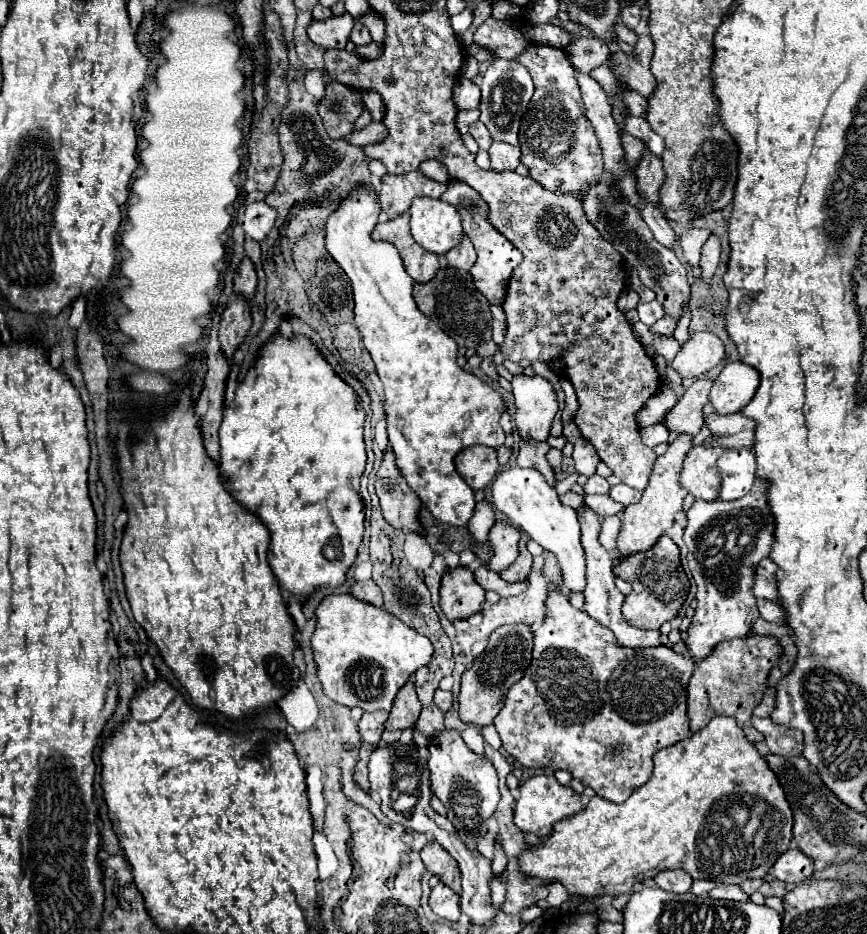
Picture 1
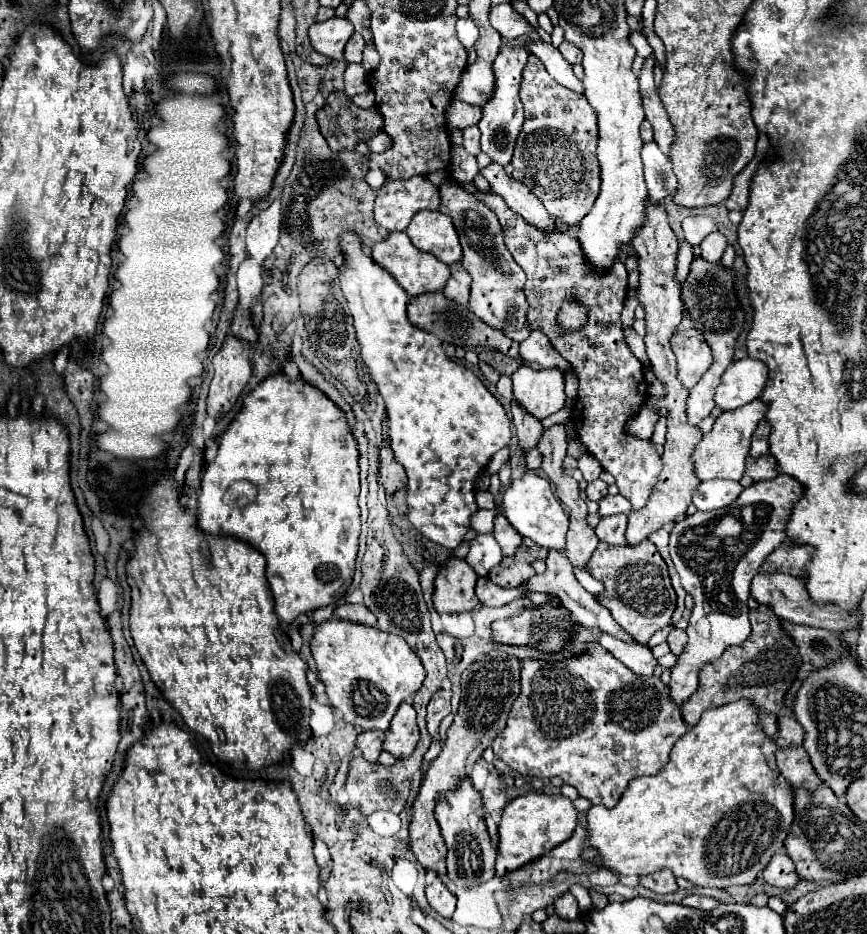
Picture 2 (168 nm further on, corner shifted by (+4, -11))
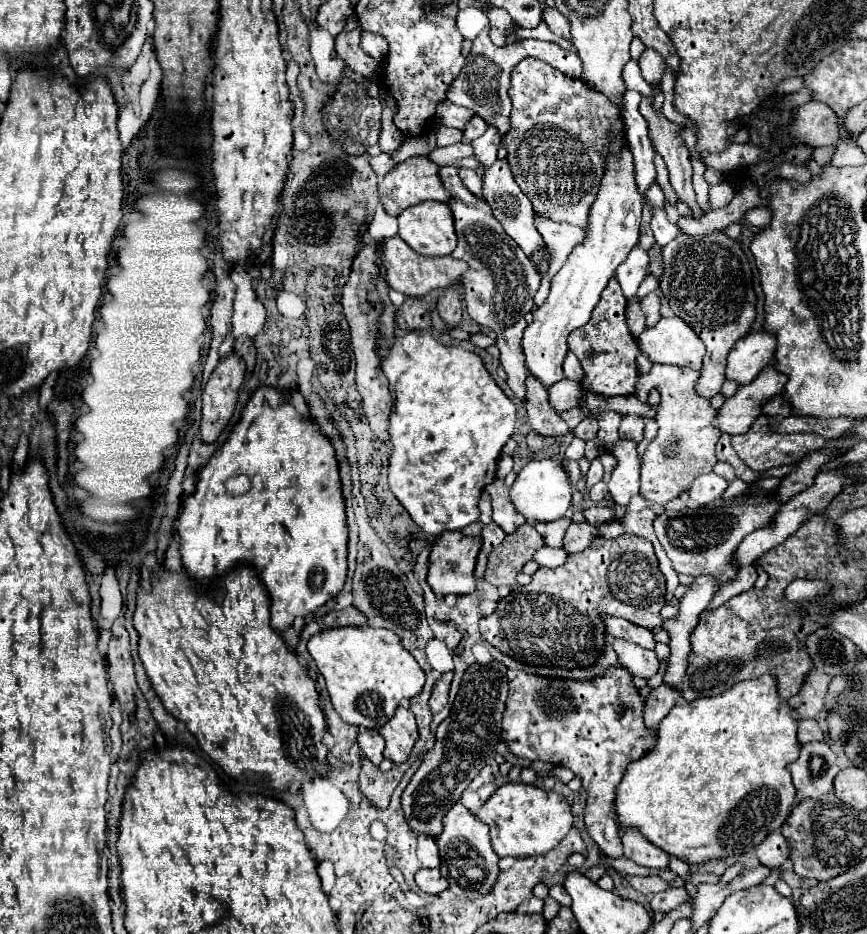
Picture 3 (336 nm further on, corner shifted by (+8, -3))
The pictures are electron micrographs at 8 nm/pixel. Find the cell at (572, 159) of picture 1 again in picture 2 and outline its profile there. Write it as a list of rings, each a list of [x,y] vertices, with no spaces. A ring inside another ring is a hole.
[[[542,67],[542,73],[522,73],[520,99],[526,119],[512,157],[512,177],[522,181],[552,217],[574,229],[582,217],[590,213],[600,191],[596,111],[588,105],[584,95],[560,87],[548,75],[546,67]]]

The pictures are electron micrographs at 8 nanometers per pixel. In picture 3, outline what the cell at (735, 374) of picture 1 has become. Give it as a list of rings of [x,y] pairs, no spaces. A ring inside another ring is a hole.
[[[758,331],[736,341],[728,355],[726,379],[742,385],[752,383],[766,365],[774,359],[776,339],[770,333]]]

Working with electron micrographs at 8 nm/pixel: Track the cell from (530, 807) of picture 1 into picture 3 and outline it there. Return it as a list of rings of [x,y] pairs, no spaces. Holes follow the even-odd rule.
[[[506,783],[502,785],[476,813],[480,821],[490,827],[492,849],[498,857],[530,857],[540,855],[556,847],[572,827],[570,803],[564,795],[554,791],[544,791],[536,785],[526,783]]]

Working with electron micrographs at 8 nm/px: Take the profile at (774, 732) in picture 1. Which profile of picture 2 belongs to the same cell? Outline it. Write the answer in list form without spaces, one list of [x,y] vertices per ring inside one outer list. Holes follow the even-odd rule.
[[[786,747],[776,753],[778,769],[784,775],[786,781],[790,781],[794,787],[816,791],[824,781],[816,775],[814,767],[810,765],[810,757],[804,747]]]

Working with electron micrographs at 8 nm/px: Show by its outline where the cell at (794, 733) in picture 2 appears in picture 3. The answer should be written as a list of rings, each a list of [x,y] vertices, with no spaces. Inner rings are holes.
[[[808,719],[798,721],[797,737],[802,744],[805,744],[814,740],[823,741],[825,734],[815,720]]]

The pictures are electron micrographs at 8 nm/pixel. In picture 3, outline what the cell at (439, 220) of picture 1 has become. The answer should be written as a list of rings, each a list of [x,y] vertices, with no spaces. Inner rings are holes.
[[[424,201],[400,213],[398,235],[420,255],[442,257],[456,249],[454,217],[442,201]]]

